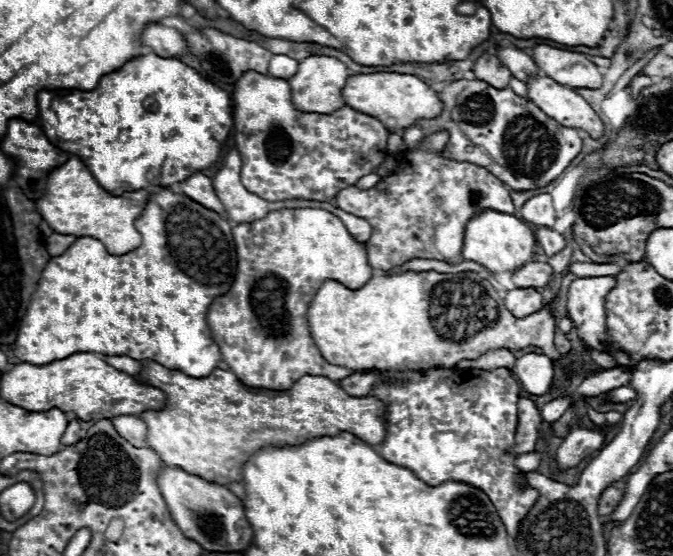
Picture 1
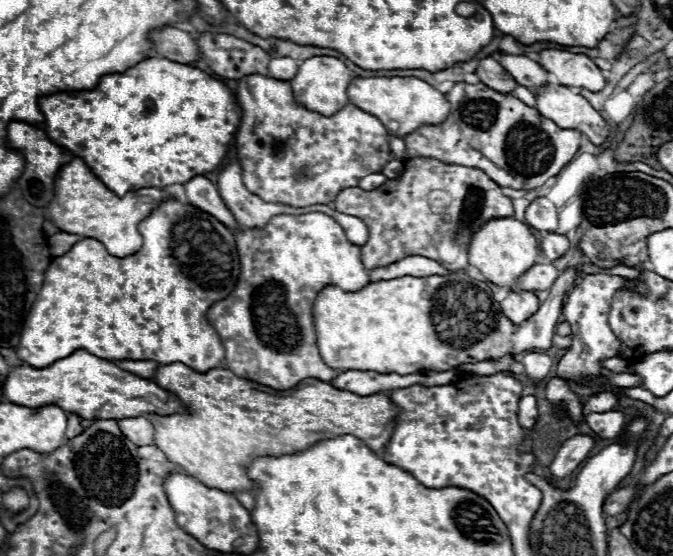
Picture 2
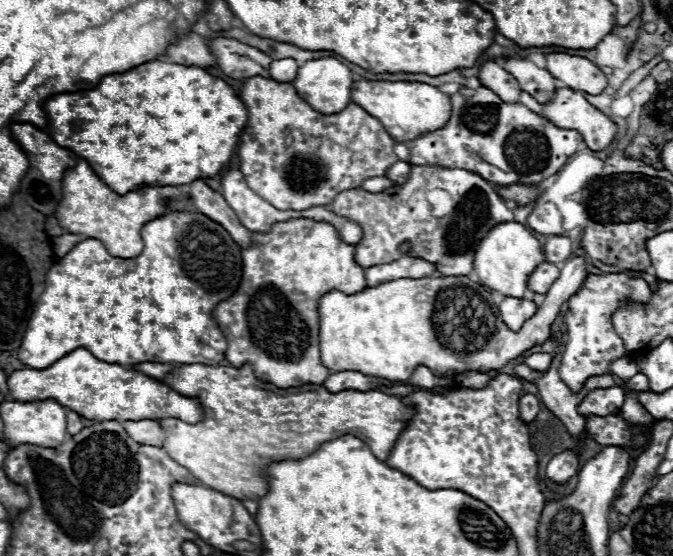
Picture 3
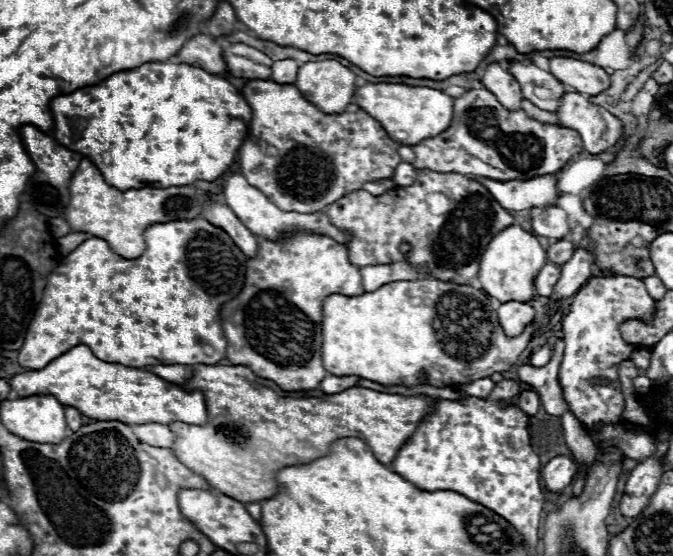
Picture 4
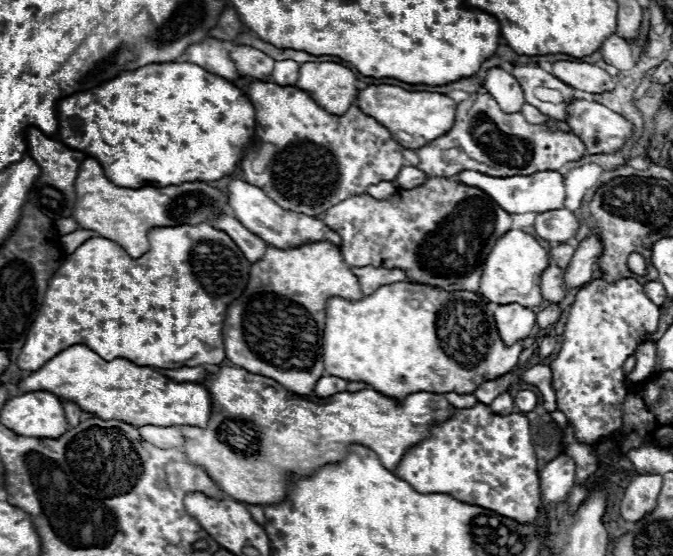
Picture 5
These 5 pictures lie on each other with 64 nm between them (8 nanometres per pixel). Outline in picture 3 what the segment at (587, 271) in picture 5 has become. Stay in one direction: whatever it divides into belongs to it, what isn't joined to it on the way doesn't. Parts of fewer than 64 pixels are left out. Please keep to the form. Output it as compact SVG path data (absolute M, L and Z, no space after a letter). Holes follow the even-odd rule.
M570 258L564 262L558 280L550 286L546 300L540 304L538 312L524 322L518 332L512 332L504 320L498 316L496 306L488 306L484 298L484 286L472 282L468 276L436 276L436 278L400 278L392 282L378 284L374 288L364 288L356 294L344 294L340 290L330 290L318 300L320 318L321 360L330 372L356 370L366 372L366 376L382 376L388 380L408 380L418 366L430 368L436 376L460 374L466 370L498 368L498 358L518 358L532 346L542 346L550 338L552 322L558 318L562 304L580 288L588 276L588 258Z

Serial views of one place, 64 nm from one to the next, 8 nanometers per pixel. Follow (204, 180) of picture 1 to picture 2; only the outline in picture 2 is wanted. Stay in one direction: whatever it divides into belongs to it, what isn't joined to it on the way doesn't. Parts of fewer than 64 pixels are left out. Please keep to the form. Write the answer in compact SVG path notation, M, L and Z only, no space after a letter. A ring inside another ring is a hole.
M194 176L192 180L188 180L184 184L186 188L186 196L188 196L188 202L202 208L204 212L210 212L212 216L218 216L218 220L222 220L222 224L226 224L228 228L236 230L240 228L238 222L234 220L232 212L226 208L226 204L222 202L216 186L204 178L204 176Z

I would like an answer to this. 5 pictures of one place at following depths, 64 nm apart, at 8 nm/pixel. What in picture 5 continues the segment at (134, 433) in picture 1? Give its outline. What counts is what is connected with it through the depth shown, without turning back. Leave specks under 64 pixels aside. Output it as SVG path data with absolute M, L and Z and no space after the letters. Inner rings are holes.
M148 424L148 426L140 426L138 428L142 440L158 446L158 448L180 448L182 446L182 434L178 428L174 426L154 426L154 424Z

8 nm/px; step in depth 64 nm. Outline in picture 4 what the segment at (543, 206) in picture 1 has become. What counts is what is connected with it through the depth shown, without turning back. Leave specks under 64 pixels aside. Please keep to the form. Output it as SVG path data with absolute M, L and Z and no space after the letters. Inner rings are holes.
M558 206L542 208L540 214L530 220L530 224L532 224L532 230L538 236L544 236L544 238L562 240L570 234L570 228L568 228L568 222L566 222L566 212L560 210Z

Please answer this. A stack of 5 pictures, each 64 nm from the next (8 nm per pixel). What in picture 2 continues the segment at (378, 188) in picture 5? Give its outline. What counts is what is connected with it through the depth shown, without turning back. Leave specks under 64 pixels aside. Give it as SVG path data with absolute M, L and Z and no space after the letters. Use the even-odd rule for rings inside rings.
M368 174L368 176L364 176L364 178L358 182L358 186L360 186L362 190L374 190L374 188L382 186L384 182L386 182L386 176L384 176L384 174Z

